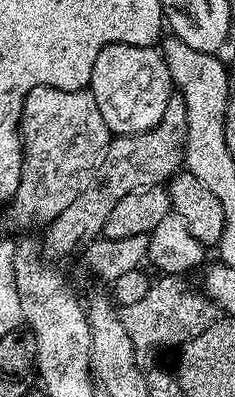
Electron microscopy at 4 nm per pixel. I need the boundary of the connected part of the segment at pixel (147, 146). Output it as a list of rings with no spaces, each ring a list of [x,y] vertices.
[[[173,95],[166,106],[166,113],[161,121],[145,133],[113,136],[108,145],[104,158],[97,165],[95,174],[87,187],[62,211],[62,215],[55,217],[47,226],[48,235],[42,239],[43,248],[47,256],[72,257],[83,254],[91,241],[97,240],[106,227],[106,218],[118,199],[126,199],[139,189],[148,189],[151,185],[164,185],[181,172],[184,160],[184,144],[188,134],[186,121],[186,103],[184,98]]]

